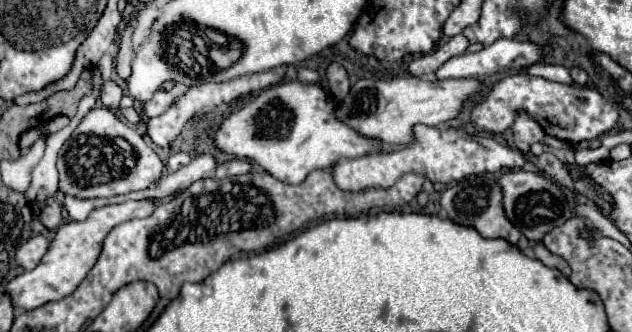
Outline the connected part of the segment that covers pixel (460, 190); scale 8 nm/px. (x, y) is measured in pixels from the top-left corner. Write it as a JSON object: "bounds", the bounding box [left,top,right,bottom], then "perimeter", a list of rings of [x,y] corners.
{"bounds":[440,173,522,247],"perimeter":[[[490,173],[472,175],[452,187],[448,187],[440,197],[440,205],[446,211],[446,217],[450,221],[464,225],[464,227],[474,227],[482,237],[488,237],[488,239],[500,237],[516,247],[522,245],[520,231],[516,231],[516,227],[512,227],[512,223],[508,223],[508,219],[504,219],[504,209],[500,207],[500,185]]]}

